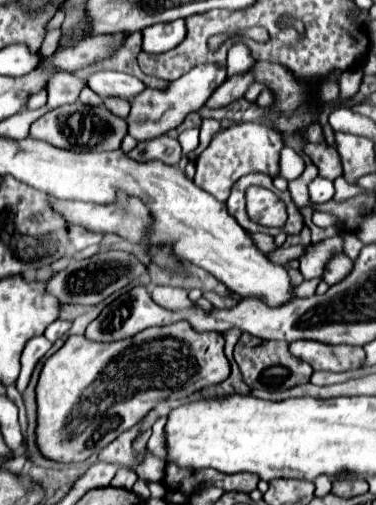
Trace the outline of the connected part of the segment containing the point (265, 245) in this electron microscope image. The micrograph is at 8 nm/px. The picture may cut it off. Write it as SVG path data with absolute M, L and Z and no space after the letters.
M255 233L255 235L251 235L253 237L253 241L257 241L257 247L261 249L261 251L275 251L275 249L279 249L277 247L277 243L275 243L275 239L271 237L271 235L261 235L261 233Z

